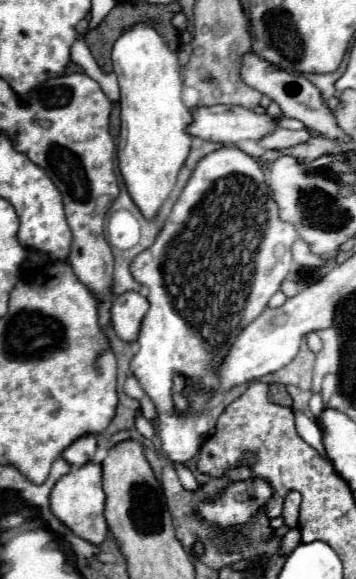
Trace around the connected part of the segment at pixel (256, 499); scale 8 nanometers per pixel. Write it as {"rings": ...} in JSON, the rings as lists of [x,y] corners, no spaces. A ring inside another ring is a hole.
{"rings":[[[255,477],[227,485],[221,499],[203,501],[197,507],[197,513],[207,523],[227,529],[247,523],[251,515],[271,499],[271,495],[273,489],[269,487],[269,483]]]}

